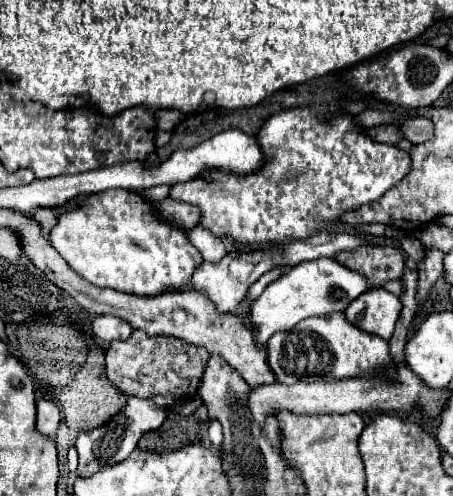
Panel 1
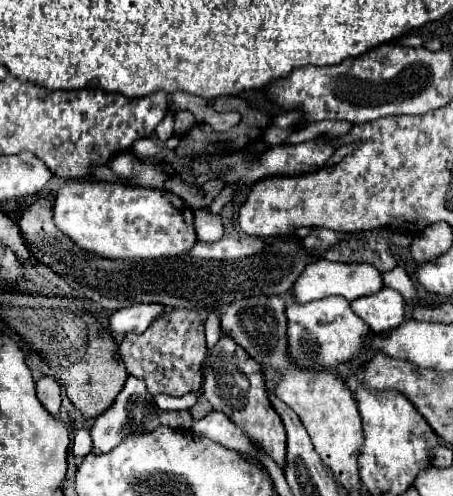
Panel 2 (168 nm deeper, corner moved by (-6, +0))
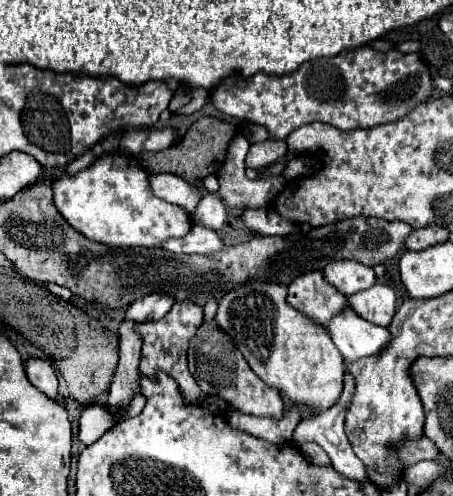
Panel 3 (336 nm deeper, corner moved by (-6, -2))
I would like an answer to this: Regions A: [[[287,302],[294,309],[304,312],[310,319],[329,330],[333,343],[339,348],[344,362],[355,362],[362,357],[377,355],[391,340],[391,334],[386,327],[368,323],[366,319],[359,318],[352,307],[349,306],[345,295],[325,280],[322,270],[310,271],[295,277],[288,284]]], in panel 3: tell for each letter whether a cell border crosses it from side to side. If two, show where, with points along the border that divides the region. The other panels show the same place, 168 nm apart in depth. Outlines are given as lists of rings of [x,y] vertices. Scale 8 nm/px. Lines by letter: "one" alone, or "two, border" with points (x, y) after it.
A: two, border (347, 303), (328, 322), (327, 328)

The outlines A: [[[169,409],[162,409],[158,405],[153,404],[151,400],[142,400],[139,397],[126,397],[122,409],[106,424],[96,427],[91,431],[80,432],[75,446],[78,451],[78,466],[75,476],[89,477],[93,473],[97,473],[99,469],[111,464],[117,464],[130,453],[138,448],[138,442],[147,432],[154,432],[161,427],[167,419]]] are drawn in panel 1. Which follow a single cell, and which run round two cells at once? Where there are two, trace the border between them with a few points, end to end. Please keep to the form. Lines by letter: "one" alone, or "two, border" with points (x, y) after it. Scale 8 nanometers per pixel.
A: one

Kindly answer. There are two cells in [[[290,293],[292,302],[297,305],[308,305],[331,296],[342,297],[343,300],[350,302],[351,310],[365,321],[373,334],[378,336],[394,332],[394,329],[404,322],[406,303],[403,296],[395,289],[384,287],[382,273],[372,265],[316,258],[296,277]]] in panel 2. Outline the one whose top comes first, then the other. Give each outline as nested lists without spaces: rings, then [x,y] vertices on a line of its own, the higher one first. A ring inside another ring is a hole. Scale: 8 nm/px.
[[[316,258],[309,263],[296,277],[290,290],[291,300],[297,305],[308,305],[316,300],[326,300],[327,297],[342,297],[343,300],[352,302],[366,295],[373,295],[383,289],[382,273],[377,268],[368,264],[341,263],[328,261],[325,258]]]
[[[384,286],[378,293],[350,302],[351,310],[378,336],[394,332],[394,329],[403,324],[405,305],[403,296],[398,291]]]

